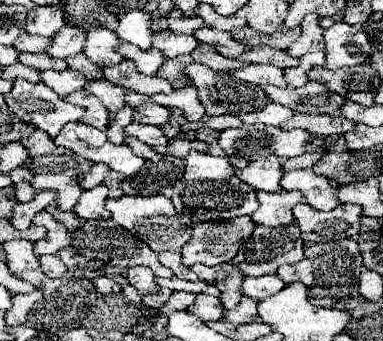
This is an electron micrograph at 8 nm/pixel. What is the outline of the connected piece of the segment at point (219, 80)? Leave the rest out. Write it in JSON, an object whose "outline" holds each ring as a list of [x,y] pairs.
{"outline":[[[190,63],[184,69],[184,73],[192,79],[194,87],[198,89],[200,101],[206,107],[206,115],[224,115],[224,113],[238,115],[238,113],[262,109],[268,103],[264,87],[254,85],[254,83],[248,83],[248,81],[242,81],[242,79],[234,77],[232,73],[228,73],[228,71],[212,71],[210,67],[206,67],[202,63]]]}

